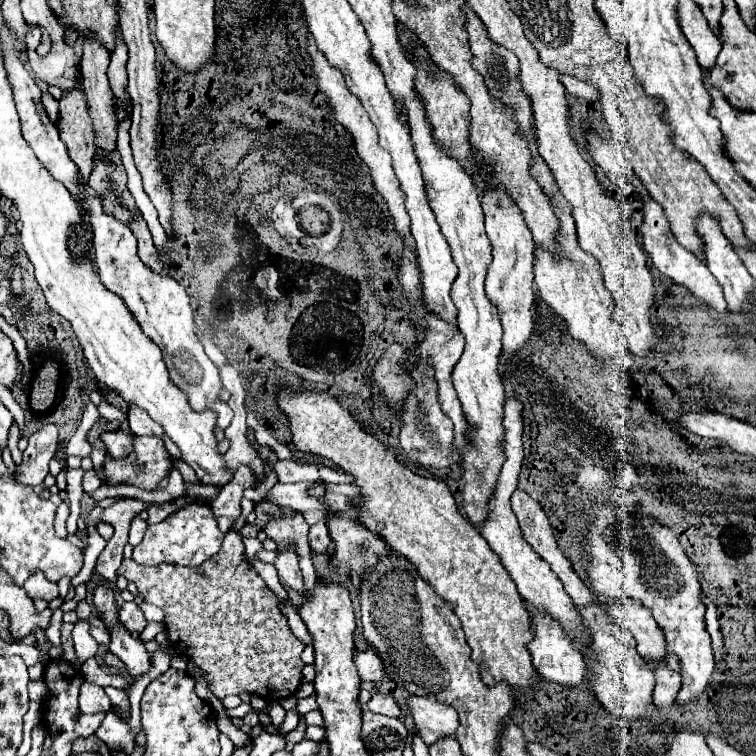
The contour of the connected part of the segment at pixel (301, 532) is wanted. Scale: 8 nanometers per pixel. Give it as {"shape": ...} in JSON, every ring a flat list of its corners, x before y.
{"shape":[[300,512,294,514,294,518,280,518,270,522,264,532,278,544,278,548,286,548,290,542,296,542,298,556,300,556,300,568,304,574,304,586,310,592,318,580,318,574,310,560,310,546,308,546,308,524]]}

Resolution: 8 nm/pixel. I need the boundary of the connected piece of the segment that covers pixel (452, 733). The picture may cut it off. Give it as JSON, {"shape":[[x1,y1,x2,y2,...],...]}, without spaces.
{"shape":[[410,696,408,706,416,728,428,746,436,744,436,740,444,736,456,738,456,728,460,726,460,720,452,706,420,696]]}

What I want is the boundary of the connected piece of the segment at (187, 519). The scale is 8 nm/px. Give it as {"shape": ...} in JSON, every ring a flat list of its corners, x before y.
{"shape":[[194,502,194,504,174,512,166,520,158,522,158,524,150,524,144,534,144,540,138,546,134,546,132,560,138,564,144,564,144,566,154,566,154,564,166,562,166,564,180,564,180,566,196,568,220,550,222,540,224,540,224,534,218,530,216,518,214,518,210,506]]}

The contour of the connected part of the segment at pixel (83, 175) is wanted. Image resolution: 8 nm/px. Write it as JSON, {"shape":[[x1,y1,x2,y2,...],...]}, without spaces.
{"shape":[[78,88,76,92,62,94,60,100,60,122,58,122,60,138,68,148,72,162,80,168,80,180,88,184,90,174,94,170,94,132,92,120,88,116,88,106,84,100,84,92]]}

